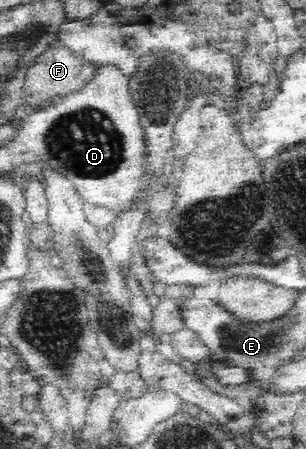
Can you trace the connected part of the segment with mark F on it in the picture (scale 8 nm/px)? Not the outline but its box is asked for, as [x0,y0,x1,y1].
[22,44,96,109]

